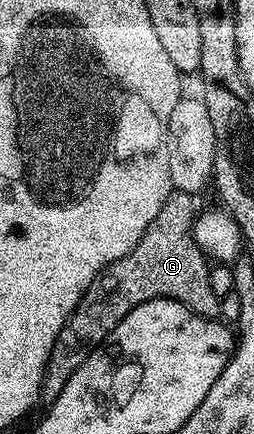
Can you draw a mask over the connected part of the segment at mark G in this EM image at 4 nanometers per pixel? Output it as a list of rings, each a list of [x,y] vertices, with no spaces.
[[[173,190],[162,210],[158,210],[158,218],[150,222],[134,250],[104,269],[88,287],[70,314],[66,326],[62,326],[58,338],[54,340],[54,350],[50,350],[48,365],[40,383],[40,400],[45,405],[56,401],[70,374],[74,374],[74,370],[78,370],[78,366],[90,358],[92,351],[111,334],[118,322],[122,322],[122,318],[126,318],[126,314],[130,314],[130,310],[134,310],[134,306],[142,306],[142,302],[164,296],[168,300],[182,302],[182,306],[199,316],[220,316],[221,297],[210,290],[210,261],[192,237],[192,227],[198,215],[196,200],[195,195]]]

